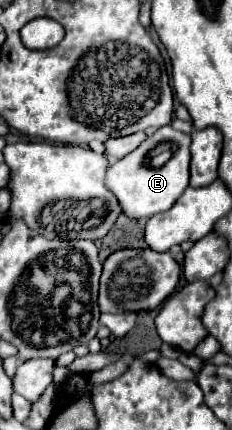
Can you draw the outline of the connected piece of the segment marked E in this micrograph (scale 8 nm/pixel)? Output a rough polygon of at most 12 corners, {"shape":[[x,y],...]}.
{"shape":[[159,127],[107,169],[129,217],[167,211],[189,185],[191,135]]}

